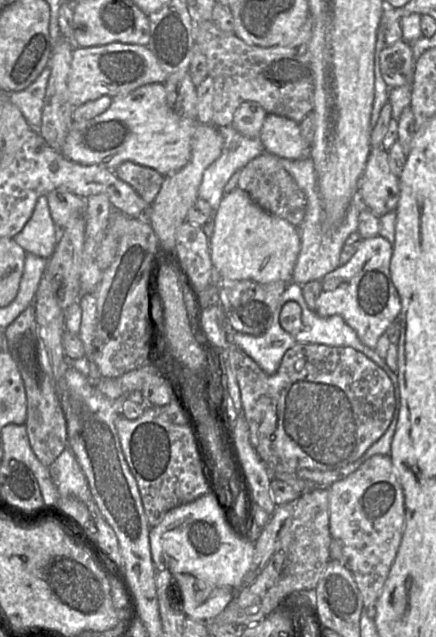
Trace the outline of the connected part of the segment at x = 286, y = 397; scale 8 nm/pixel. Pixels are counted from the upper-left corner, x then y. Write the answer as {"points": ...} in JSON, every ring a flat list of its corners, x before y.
{"points":[[234,343,221,351,226,368,231,368,236,375,251,444,271,474,296,474,302,469,339,470,361,458,392,422,395,410,392,381,376,363,351,347,296,344,286,351,273,375,266,374]]}

